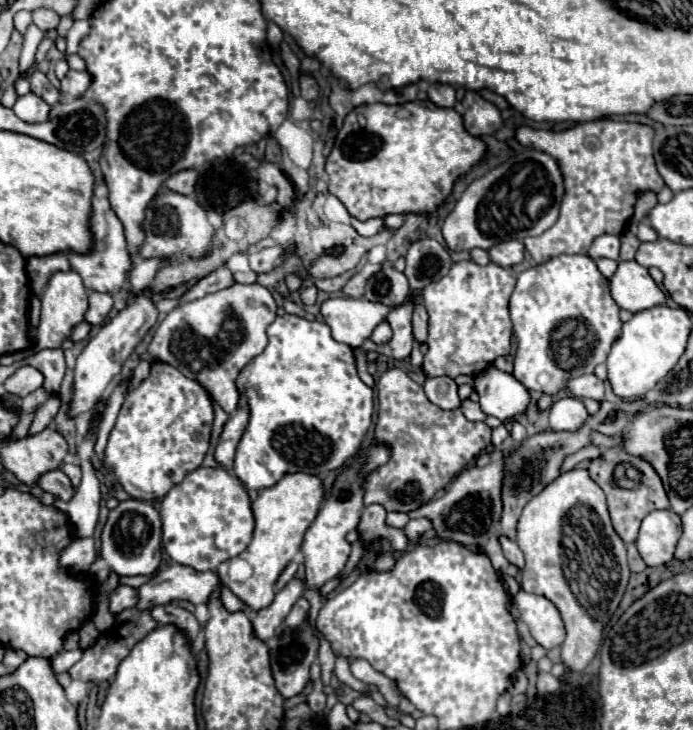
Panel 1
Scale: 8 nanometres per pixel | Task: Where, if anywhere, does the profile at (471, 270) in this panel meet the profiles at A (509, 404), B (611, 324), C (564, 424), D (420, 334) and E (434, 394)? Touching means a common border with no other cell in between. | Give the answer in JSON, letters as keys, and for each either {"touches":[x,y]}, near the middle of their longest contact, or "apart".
{"A":{"touches":[483,370]},"B":{"touches":[510,315]},"C":"apart","D":{"touches":[427,319]},"E":{"touches":[441,375]}}

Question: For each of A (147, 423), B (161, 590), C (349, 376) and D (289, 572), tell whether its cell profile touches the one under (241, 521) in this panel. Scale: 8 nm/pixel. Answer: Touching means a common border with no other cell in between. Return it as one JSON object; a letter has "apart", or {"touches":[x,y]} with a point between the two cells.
{"A":{"touches":[178,482]},"B":{"touches":[192,567]},"C":{"touches":[240,480]},"D":"apart"}

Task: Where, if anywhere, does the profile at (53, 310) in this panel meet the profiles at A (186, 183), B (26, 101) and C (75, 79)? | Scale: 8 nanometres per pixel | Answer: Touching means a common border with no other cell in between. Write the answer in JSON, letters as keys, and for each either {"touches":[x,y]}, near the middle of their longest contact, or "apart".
{"A":"apart","B":"apart","C":"apart"}

